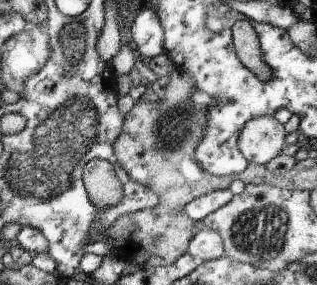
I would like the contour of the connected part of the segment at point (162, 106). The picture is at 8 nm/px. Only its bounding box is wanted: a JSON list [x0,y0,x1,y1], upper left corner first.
[98,68,235,268]

